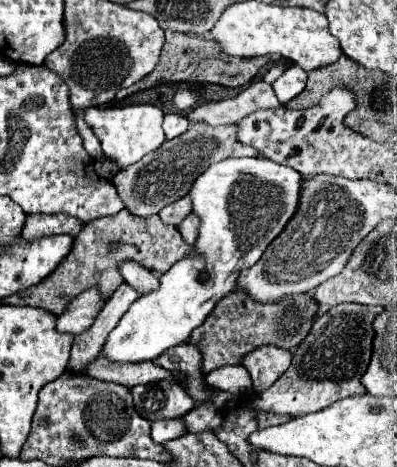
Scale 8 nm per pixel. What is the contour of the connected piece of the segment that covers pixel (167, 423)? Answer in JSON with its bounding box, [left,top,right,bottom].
[152,419,186,443]

